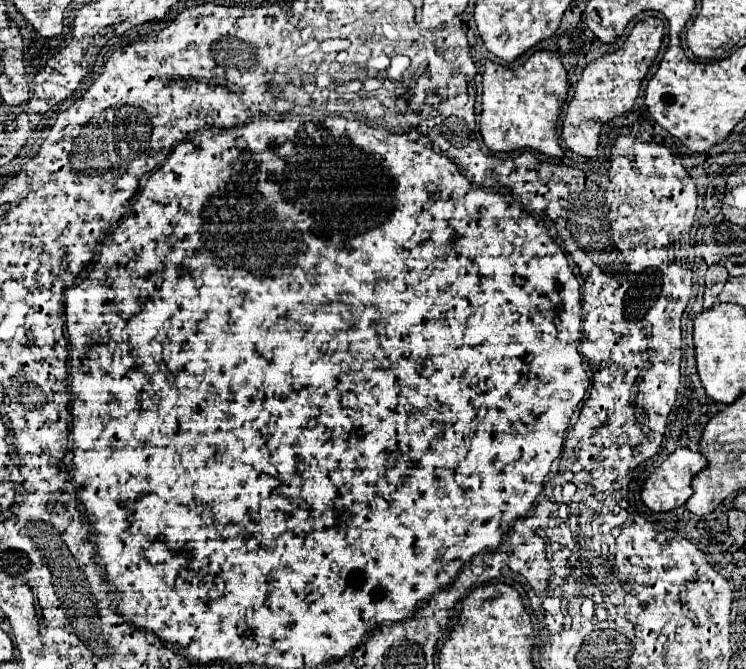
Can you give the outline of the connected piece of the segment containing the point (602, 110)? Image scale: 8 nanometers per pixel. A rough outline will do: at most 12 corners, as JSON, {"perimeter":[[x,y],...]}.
{"perimeter":[[648,17],[584,69],[562,139],[598,157],[602,125],[632,111],[660,51]]}

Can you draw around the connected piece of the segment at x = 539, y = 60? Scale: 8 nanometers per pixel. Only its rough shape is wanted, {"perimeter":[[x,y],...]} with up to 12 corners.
{"perimeter":[[556,53],[486,61],[480,133],[492,153],[562,157],[568,95]]}

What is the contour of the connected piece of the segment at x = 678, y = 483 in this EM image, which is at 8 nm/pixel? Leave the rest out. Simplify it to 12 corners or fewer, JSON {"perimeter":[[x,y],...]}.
{"perimeter":[[676,449],[644,483],[656,513],[682,507],[702,453]]}

